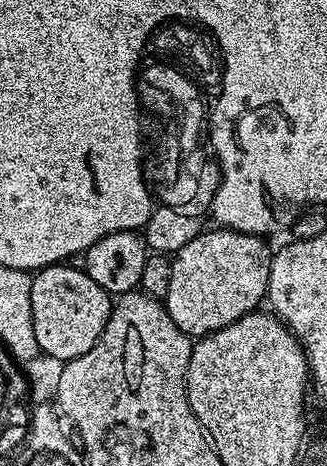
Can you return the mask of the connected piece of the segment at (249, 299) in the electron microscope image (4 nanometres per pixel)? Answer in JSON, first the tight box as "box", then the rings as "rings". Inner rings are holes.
{"box":[162,227,270,337],"rings":[[[212,227],[209,233],[208,230],[201,231],[194,239],[190,239],[190,243],[186,243],[186,247],[174,254],[171,258],[170,291],[162,300],[168,307],[170,319],[174,319],[174,323],[187,337],[205,337],[261,308],[268,292],[270,275],[270,249],[264,245],[267,244],[263,237]]]}

